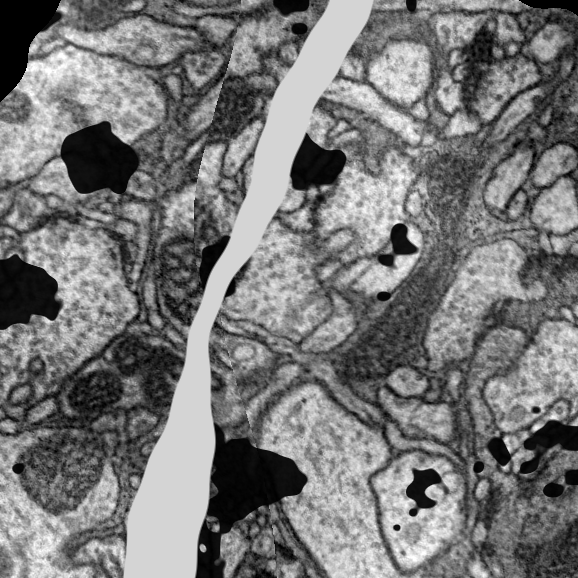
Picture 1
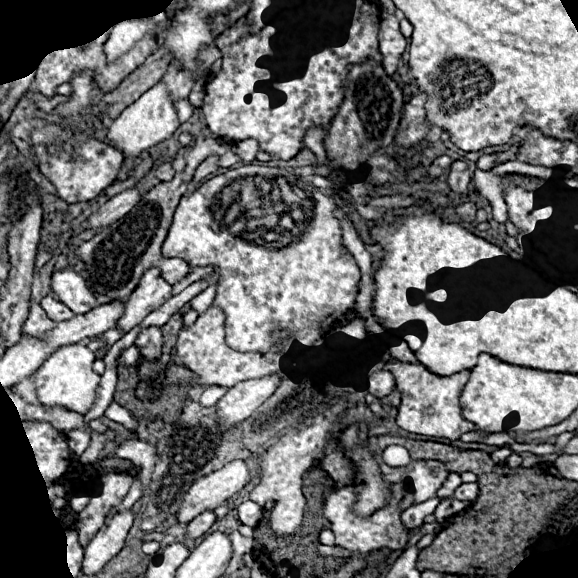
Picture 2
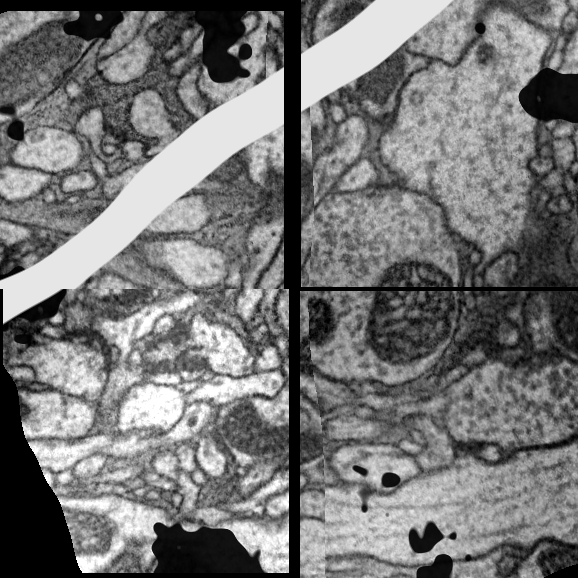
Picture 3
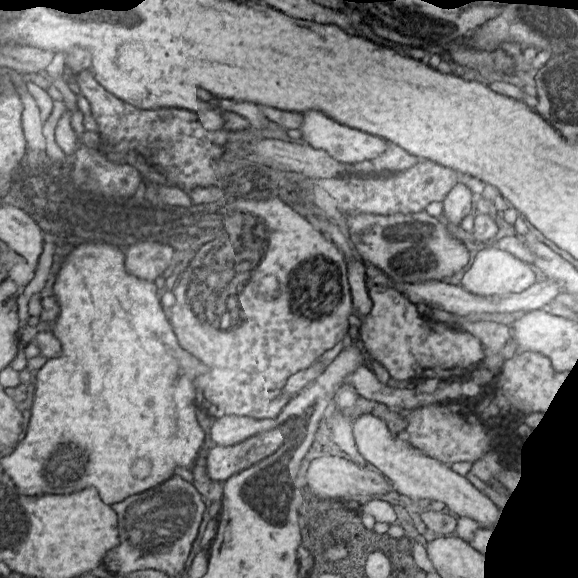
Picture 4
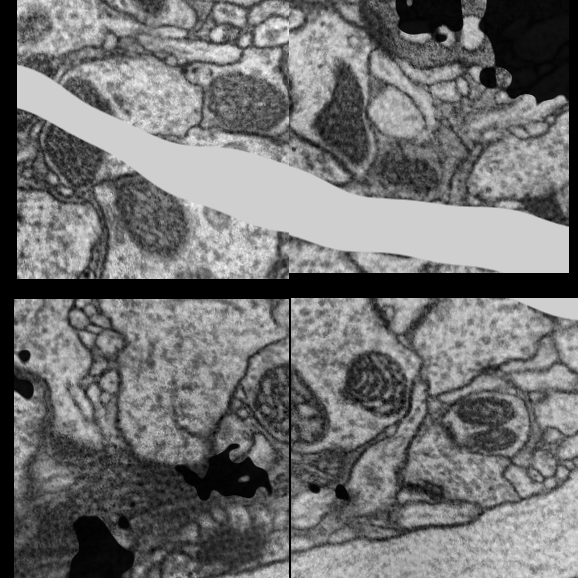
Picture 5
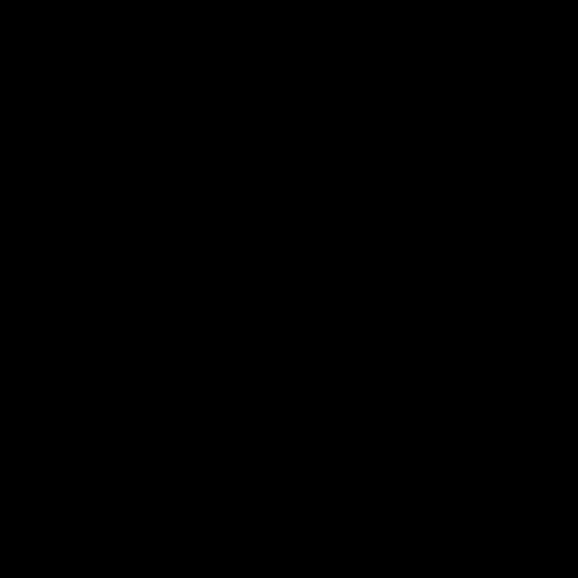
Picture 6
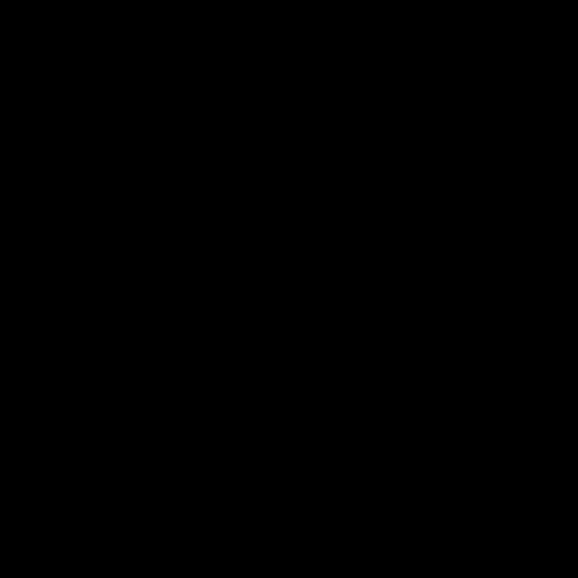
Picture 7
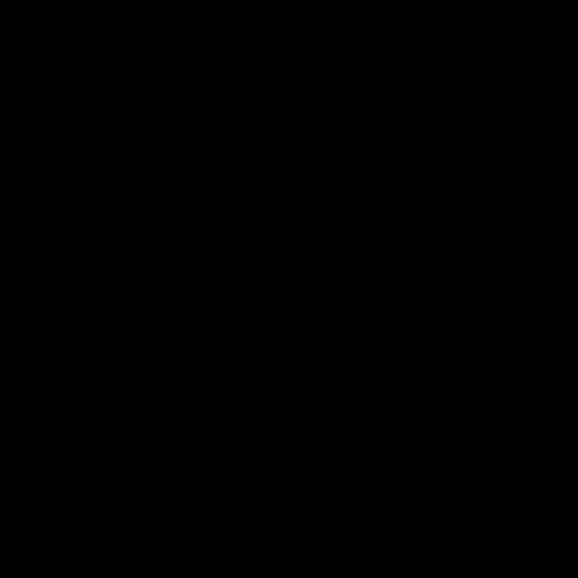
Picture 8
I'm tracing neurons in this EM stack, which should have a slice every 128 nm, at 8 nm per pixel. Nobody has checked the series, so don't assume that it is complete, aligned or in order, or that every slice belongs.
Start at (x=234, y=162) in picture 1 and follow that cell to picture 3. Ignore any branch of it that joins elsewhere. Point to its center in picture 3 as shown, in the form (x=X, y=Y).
(x=221, y=390)

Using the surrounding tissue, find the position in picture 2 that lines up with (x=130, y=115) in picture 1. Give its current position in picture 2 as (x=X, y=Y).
(x=97, y=163)

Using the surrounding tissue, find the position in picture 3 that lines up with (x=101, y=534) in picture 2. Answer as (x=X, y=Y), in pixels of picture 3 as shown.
(x=22, y=248)

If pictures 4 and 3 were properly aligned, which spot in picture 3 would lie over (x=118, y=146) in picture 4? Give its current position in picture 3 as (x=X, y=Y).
(x=571, y=386)

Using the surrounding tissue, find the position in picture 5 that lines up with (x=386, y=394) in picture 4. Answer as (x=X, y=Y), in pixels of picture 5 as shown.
(x=457, y=200)

